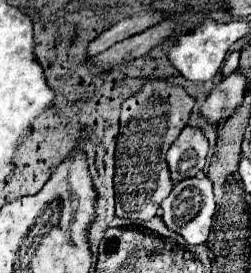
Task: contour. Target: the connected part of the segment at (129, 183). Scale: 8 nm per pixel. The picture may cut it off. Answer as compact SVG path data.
M149 79L143 89L121 105L121 133L115 153L115 215L147 221L157 215L161 201L173 189L167 149L187 125L195 99L179 85L169 85L167 79Z

